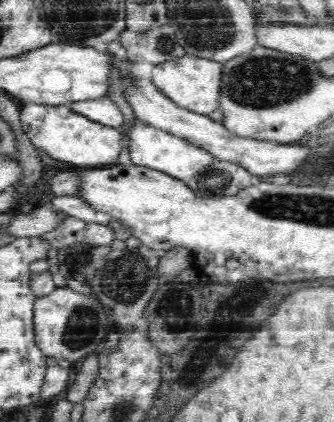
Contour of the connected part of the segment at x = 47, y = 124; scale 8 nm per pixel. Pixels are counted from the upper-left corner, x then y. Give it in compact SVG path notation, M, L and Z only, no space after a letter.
M25 103L20 108L22 128L30 138L32 144L40 150L44 150L48 156L58 162L66 162L80 168L102 168L117 164L117 158L122 154L122 136L119 128L101 125L99 122L88 120L88 118L69 110L69 105L50 106L42 104Z

